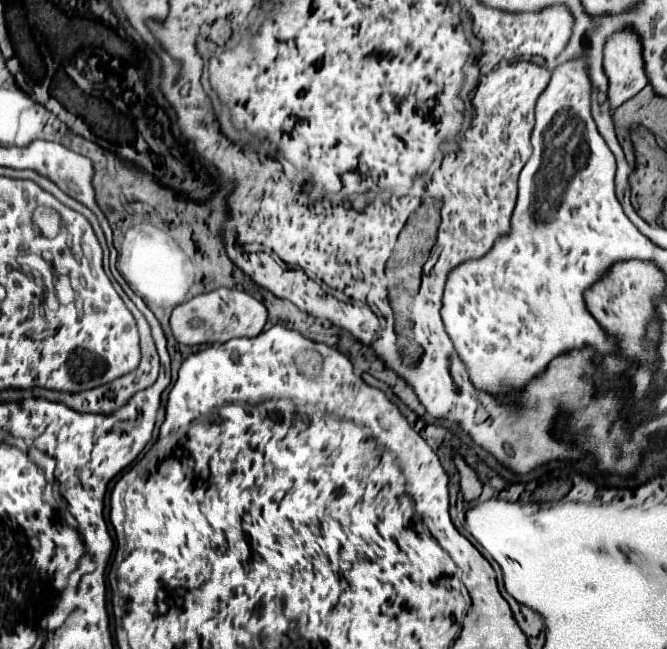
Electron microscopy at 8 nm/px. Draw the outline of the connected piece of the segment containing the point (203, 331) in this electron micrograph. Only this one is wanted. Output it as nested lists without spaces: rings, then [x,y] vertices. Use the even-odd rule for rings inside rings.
[[[216,289],[204,295],[198,295],[186,303],[180,303],[170,317],[170,327],[178,343],[184,345],[208,345],[222,343],[222,325],[232,331],[236,337],[254,337],[260,335],[268,321],[268,309],[264,303],[244,291],[236,289]],[[240,333],[240,335],[238,335]]]

